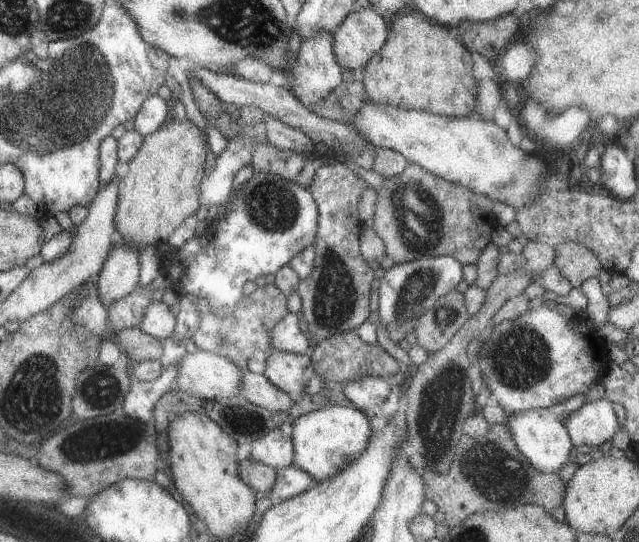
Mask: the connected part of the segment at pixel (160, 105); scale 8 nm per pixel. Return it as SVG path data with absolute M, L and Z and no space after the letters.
M158 94L148 97L132 119L134 129L141 135L153 133L172 114L171 102L164 100Z

